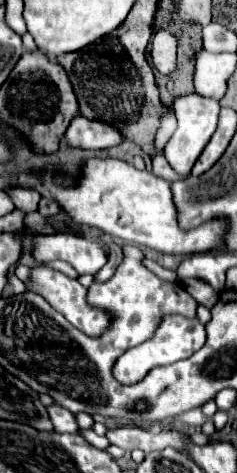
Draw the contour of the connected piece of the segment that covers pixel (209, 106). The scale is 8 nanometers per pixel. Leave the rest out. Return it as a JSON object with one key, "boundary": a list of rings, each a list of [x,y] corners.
{"boundary":[[[190,93],[190,95],[184,95],[184,97],[178,97],[172,105],[174,113],[176,113],[176,119],[178,119],[178,127],[174,131],[174,135],[168,139],[168,143],[164,145],[164,157],[168,159],[170,167],[180,173],[180,175],[188,175],[190,169],[194,167],[196,159],[200,157],[202,149],[206,147],[206,143],[210,141],[212,133],[216,131],[216,123],[218,123],[218,111],[220,111],[220,105],[218,101],[212,101],[212,99],[204,99],[196,93]]]}

